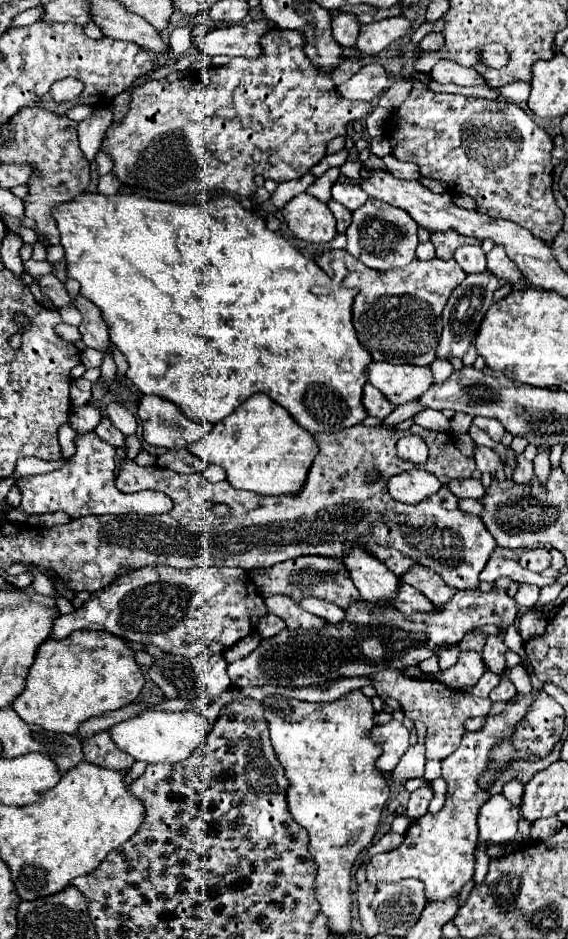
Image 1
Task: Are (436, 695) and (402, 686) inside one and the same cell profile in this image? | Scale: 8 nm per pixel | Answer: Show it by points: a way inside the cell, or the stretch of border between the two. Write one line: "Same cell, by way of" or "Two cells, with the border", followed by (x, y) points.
Same cell, by way of (419, 685)

